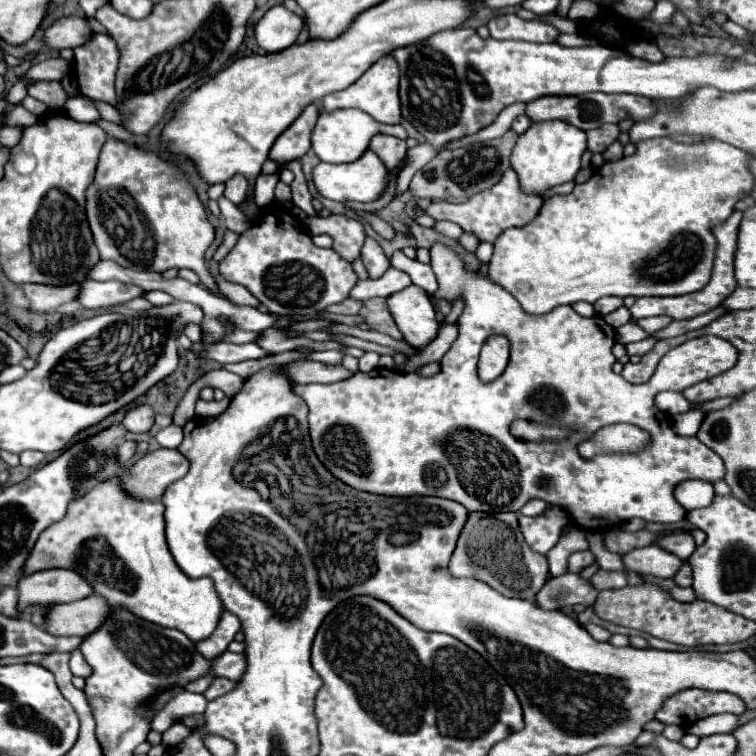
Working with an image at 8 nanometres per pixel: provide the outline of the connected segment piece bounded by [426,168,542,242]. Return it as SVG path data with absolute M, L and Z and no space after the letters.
M510 168L508 172L504 172L502 180L496 186L492 186L492 188L484 190L484 192L478 192L470 200L460 202L460 204L454 204L454 202L434 202L434 204L430 204L426 208L426 212L430 216L434 216L436 220L450 220L450 222L460 224L466 232L474 232L480 240L494 242L504 230L508 230L508 228L522 228L528 222L532 222L534 216L538 214L540 206L542 206L542 198L538 194L534 194L534 196L526 194L520 188L518 174Z

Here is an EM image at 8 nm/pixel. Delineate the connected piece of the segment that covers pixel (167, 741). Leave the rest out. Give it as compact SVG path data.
M182 724L170 726L170 728L162 734L162 746L164 746L164 748L176 746L176 744L180 744L188 734L190 734L190 730L188 730L188 728L184 728Z

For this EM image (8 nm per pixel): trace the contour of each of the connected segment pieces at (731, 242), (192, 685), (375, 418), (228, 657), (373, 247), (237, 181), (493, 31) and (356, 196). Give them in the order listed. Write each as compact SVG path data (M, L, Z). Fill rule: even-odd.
M734 210L732 216L724 224L714 228L714 236L718 240L718 248L716 248L712 278L702 290L692 292L692 294L684 294L684 296L670 296L670 298L636 298L636 304L630 308L632 316L636 320L638 318L646 318L646 316L656 316L656 314L668 314L670 318L692 318L692 316L708 312L710 308L718 308L724 302L724 298L730 296L732 290L738 286L736 278L734 278L734 250L736 250L736 238L738 238L740 220L742 220L742 212ZM656 310L662 310L662 312L656 312Z
M209 672L204 676L201 676L200 678L189 682L186 686L185 689L189 692L194 692L194 693L203 693L204 691L207 690L209 685L213 682L215 679L215 676L213 672ZM202 677L202 678L201 678Z
M432 244L430 254L430 266L438 280L438 290L434 296L438 300L446 300L448 304L458 300L464 302L464 310L456 322L458 338L444 354L442 368L436 376L424 378L414 372L376 368L366 374L356 372L354 376L334 384L306 384L292 388L310 408L308 424L312 448L334 478L354 490L364 490L370 494L440 496L464 504L470 512L518 512L528 500L542 498L568 510L570 518L586 532L606 532L612 526L622 526L632 518L664 524L680 522L686 510L676 502L674 486L688 478L714 482L724 476L724 464L720 456L706 448L696 436L676 434L669 416L656 408L654 398L664 390L682 392L688 386L730 370L738 360L738 350L730 342L718 336L700 336L688 340L660 360L654 376L648 382L630 384L620 374L612 372L614 328L608 326L602 316L596 314L592 318L584 318L570 306L558 306L548 314L532 316L492 278L482 276L478 270L468 270L464 260L446 244ZM482 342L484 364L478 364L476 370ZM516 418L540 420L544 424L572 424L572 428L580 428L580 432L576 432L576 436L564 444L522 442L508 432L512 420ZM616 422L628 422L648 430L652 436L652 448L648 448L648 452L638 452L636 456L600 456L600 460L580 460L580 456L576 456L576 448L572 448L576 440L584 440L584 436L592 436L596 428Z
M224 652L216 664L214 664L214 672L216 676L224 676L224 678L230 678L230 680L240 680L242 674L246 672L246 656L244 654L234 654L234 652Z
M366 238L364 246L362 246L362 262L368 270L370 279L379 278L386 271L388 258L386 258L382 246L374 238Z
M240 174L232 176L228 182L226 182L226 190L224 190L224 196L234 202L234 204L240 204L242 198L246 196L246 190L248 190L248 180Z
M502 14L488 22L490 36L496 40L524 40L524 42L554 42L558 30L554 26L522 20L516 14Z
M370 148L358 160L354 160L350 164L320 162L314 168L314 184L316 184L318 192L322 196L326 196L330 200L338 200L338 202L374 202L374 200L378 200L380 194L388 186L388 176L390 176L390 170L380 160L380 156L376 152L372 152Z

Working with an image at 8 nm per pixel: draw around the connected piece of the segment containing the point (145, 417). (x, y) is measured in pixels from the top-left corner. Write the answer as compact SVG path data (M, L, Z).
M138 404L124 416L124 426L128 432L148 432L154 424L154 410L150 404Z

